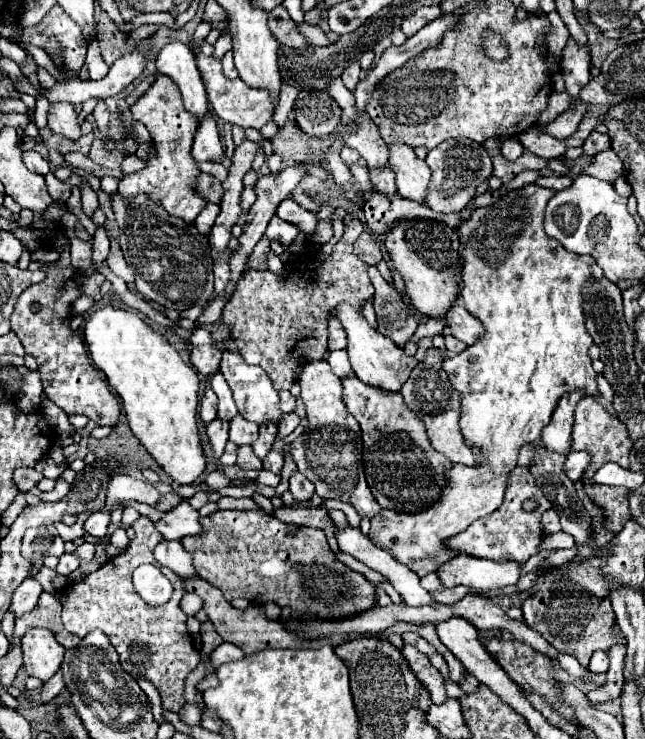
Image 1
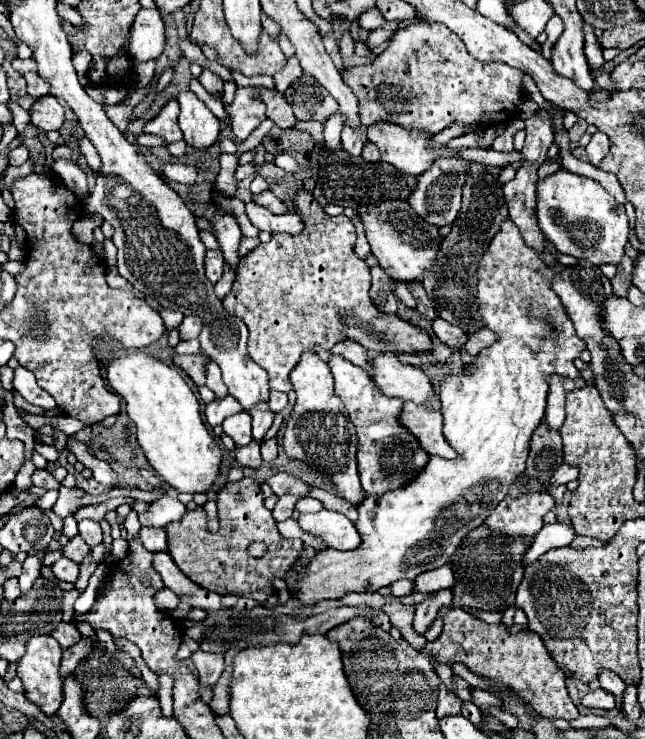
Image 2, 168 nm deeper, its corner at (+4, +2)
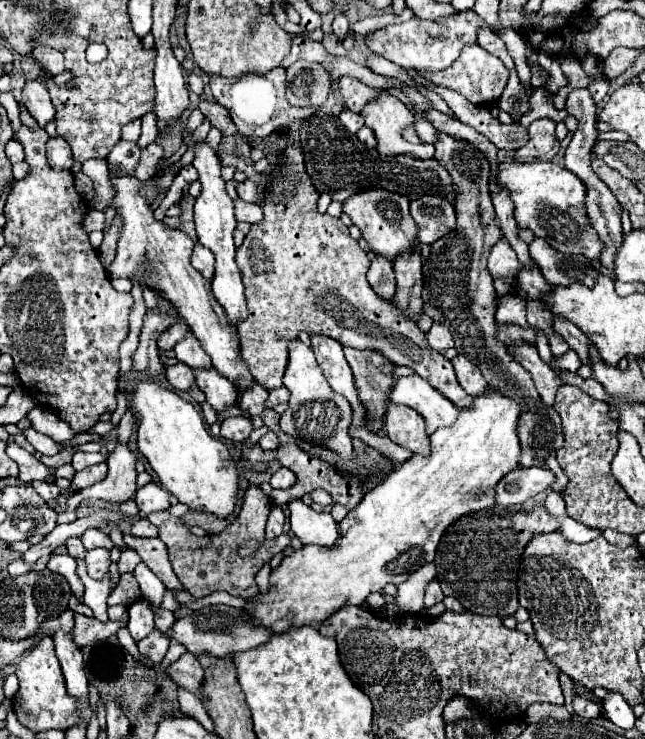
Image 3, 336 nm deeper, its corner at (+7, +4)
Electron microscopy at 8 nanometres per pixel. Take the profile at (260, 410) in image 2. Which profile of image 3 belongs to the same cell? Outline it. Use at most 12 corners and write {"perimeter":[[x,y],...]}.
{"perimeter":[[260,383],[242,393],[240,411],[260,415],[268,391]]}

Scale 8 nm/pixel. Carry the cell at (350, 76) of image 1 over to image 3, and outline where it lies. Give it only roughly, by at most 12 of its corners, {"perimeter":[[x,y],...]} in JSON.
{"perimeter":[[334,17],[332,29],[338,39],[346,37],[348,17]]}

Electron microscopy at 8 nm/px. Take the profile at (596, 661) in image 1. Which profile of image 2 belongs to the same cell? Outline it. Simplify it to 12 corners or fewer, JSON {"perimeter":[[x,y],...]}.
{"perimeter":[[601,669],[599,683],[605,691],[615,695],[621,711],[621,695],[625,681],[617,673]]}

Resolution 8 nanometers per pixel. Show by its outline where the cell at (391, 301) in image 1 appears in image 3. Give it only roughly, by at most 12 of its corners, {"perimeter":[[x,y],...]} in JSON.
{"perimeter":[[372,257],[368,283],[378,297],[396,291],[392,261]]}

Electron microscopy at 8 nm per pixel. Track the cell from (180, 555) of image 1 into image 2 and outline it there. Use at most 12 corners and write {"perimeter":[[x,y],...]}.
{"perimeter":[[141,527],[139,537],[153,553],[167,551],[165,529]]}

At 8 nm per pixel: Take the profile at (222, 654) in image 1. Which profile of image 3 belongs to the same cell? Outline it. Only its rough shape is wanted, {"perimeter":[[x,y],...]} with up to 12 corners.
{"perimeter":[[184,653],[166,673],[200,697],[204,669],[192,653]]}

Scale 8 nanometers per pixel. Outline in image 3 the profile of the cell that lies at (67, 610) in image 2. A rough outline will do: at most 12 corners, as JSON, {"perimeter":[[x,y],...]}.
{"perimeter":[[76,615],[72,637],[78,647],[100,641],[122,627]]}

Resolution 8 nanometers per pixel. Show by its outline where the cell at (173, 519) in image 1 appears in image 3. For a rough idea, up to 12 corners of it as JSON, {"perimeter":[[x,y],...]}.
{"perimeter":[[156,483],[136,491],[140,517],[170,507],[168,491]]}

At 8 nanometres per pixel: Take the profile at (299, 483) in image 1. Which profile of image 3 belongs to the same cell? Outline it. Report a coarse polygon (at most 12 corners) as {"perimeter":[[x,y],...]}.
{"perimeter":[[272,505],[266,539],[282,535],[284,513]]}

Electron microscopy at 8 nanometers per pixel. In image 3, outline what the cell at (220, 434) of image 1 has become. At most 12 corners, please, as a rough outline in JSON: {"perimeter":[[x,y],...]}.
{"perimeter":[[214,367],[194,369],[214,411],[236,403],[236,387]]}

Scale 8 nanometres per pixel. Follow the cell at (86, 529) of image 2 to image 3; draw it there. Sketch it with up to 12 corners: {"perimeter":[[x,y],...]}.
{"perimeter":[[88,529],[82,535],[86,549],[114,549],[114,543],[100,529]]}

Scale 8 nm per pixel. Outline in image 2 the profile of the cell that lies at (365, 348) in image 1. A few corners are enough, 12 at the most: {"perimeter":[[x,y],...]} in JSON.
{"perimeter":[[375,353],[371,379],[383,395],[441,409],[421,367]]}

